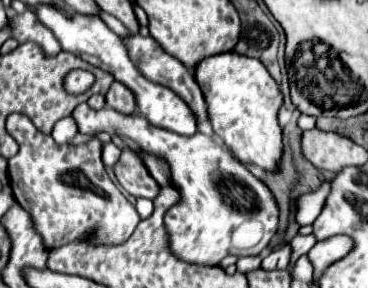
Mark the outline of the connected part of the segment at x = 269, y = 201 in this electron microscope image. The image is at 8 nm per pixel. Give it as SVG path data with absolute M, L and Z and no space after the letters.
M86 103L78 105L72 113L80 133L98 135L106 131L116 137L132 139L142 151L164 159L170 167L172 187L180 193L180 201L164 215L168 233L168 249L194 265L218 265L226 255L258 255L278 231L278 203L272 191L254 177L230 151L226 151L214 135L196 133L192 137L178 135L154 127L142 115L124 115L110 107L100 111L90 109Z

